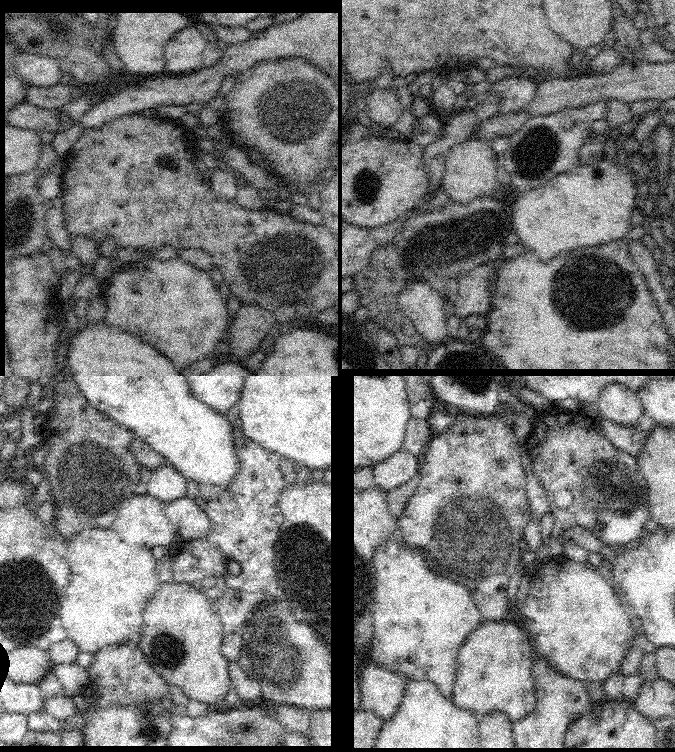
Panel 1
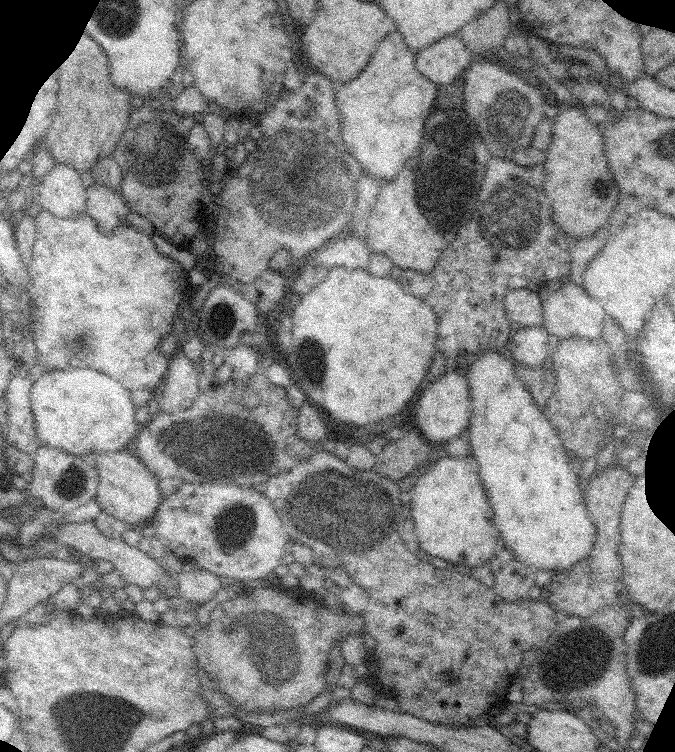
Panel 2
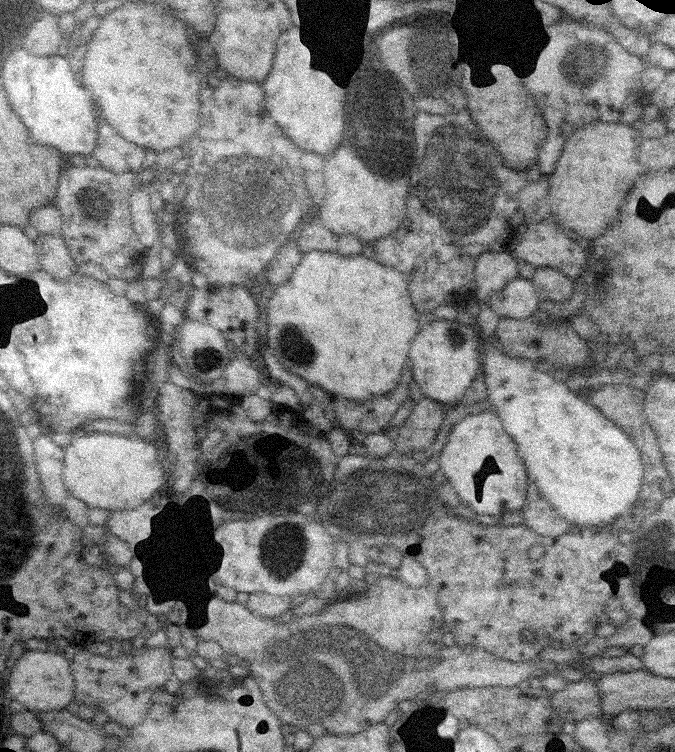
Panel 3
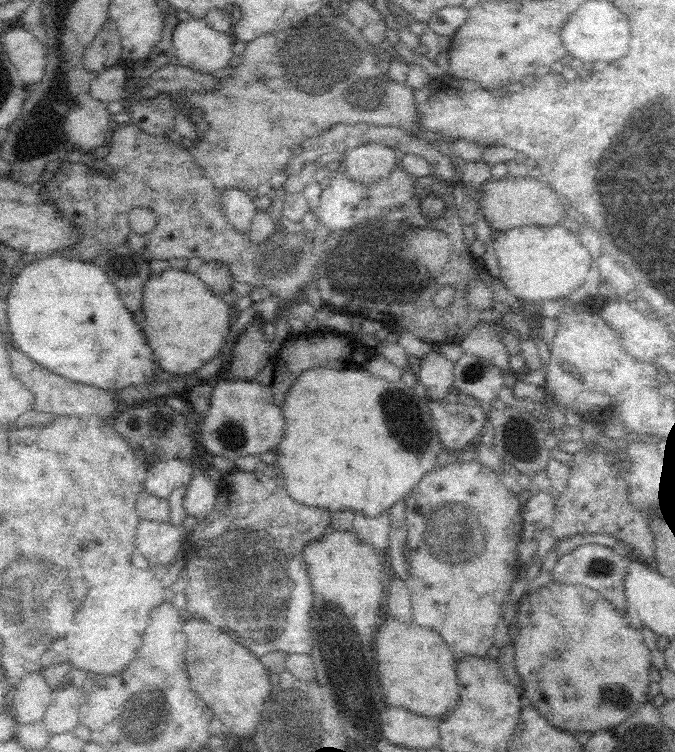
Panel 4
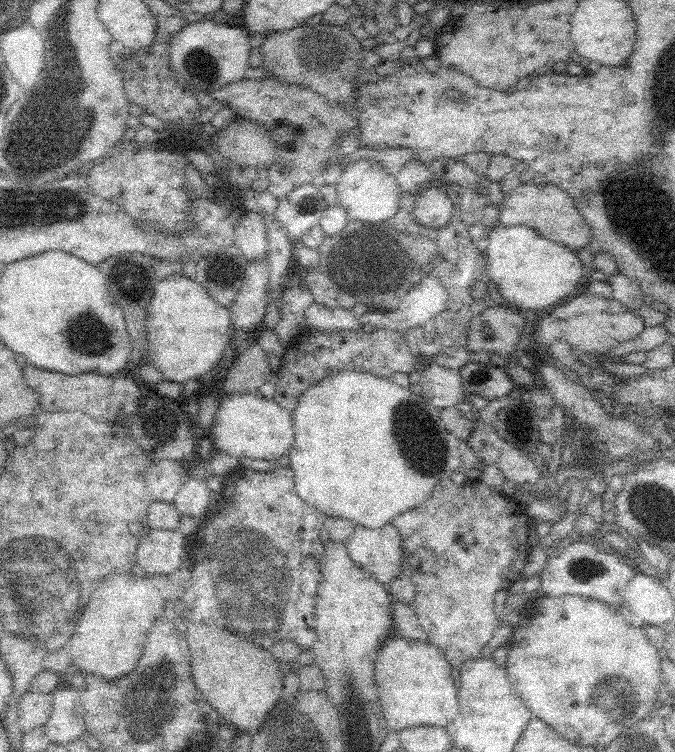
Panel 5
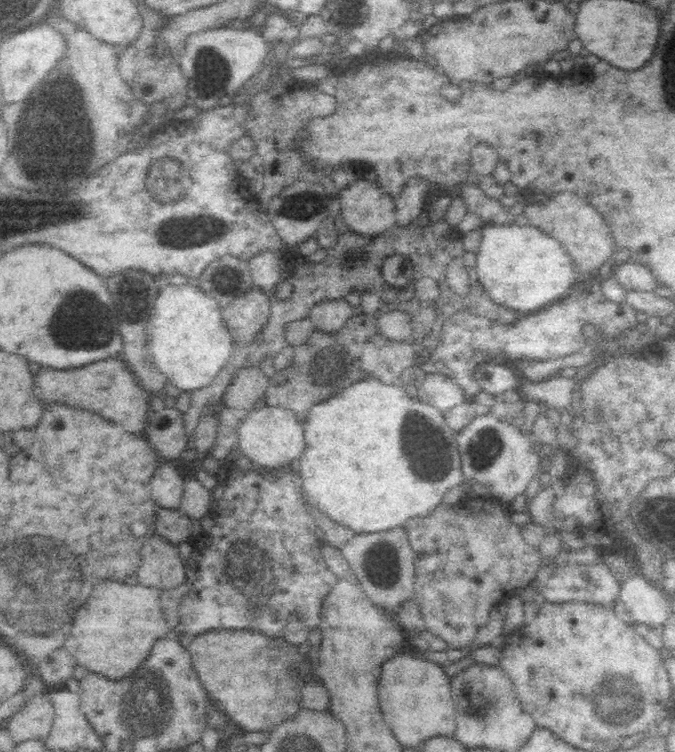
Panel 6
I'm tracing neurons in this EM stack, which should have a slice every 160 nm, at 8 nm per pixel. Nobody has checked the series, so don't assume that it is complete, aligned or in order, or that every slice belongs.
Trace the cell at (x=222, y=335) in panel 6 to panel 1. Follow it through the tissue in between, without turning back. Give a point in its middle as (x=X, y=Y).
(x=173, y=305)

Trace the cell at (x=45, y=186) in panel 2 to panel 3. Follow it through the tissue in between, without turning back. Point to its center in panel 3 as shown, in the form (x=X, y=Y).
(x=12, y=249)

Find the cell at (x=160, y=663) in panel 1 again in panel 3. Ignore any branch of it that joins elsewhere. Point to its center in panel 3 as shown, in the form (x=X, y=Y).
(x=507, y=115)

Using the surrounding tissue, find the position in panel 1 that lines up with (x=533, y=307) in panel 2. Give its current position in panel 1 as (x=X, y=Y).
(x=182, y=514)

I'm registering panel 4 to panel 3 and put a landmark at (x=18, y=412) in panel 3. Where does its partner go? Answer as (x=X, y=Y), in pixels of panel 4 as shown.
(x=648, y=292)

